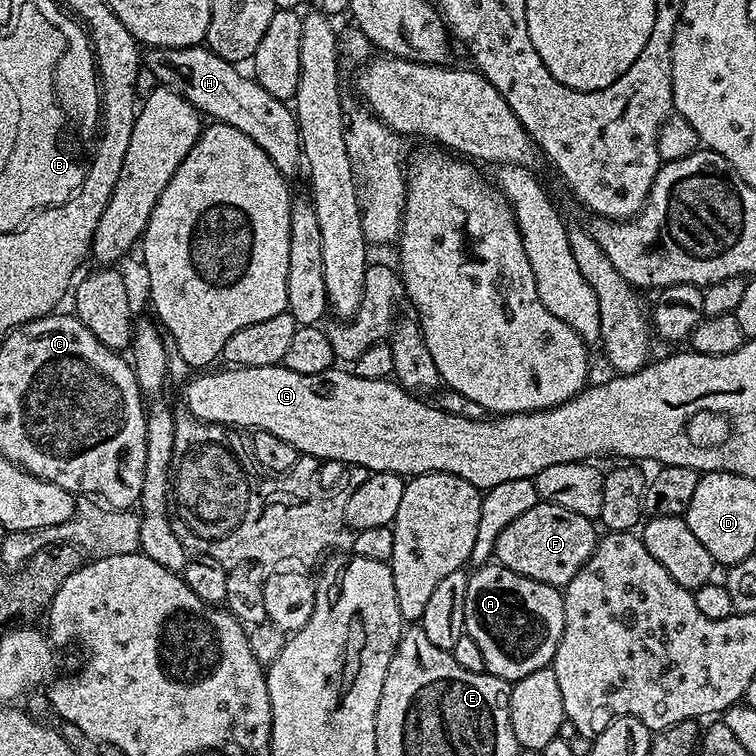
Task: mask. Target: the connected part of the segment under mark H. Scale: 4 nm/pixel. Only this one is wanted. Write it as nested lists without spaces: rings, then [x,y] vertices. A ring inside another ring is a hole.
[[[207,46],[195,48],[148,48],[143,53],[142,64],[145,69],[152,71],[152,76],[163,87],[174,90],[182,98],[186,98],[194,105],[196,111],[213,121],[234,126],[234,130],[242,130],[246,138],[258,142],[262,150],[278,166],[278,170],[286,178],[292,178],[296,171],[302,168],[302,149],[300,146],[300,131],[296,125],[296,113],[285,101],[274,98],[255,78],[251,75],[243,76],[237,65],[229,60],[218,58]]]

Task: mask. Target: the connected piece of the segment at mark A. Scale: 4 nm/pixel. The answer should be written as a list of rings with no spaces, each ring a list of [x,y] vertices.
[[[495,562],[479,565],[475,571],[469,575],[466,586],[464,631],[474,638],[474,642],[478,642],[478,650],[482,650],[484,659],[484,671],[489,676],[515,682],[526,678],[526,674],[534,674],[534,670],[549,667],[564,629],[564,598],[561,589],[522,574],[514,574],[514,570],[503,568]]]

